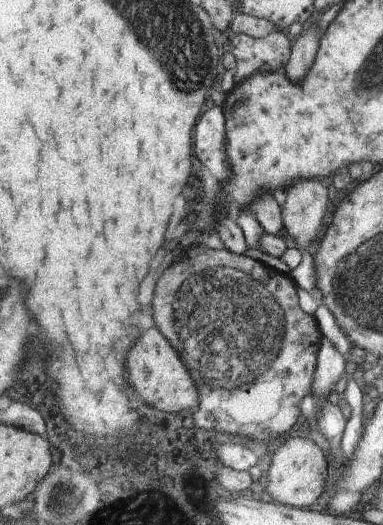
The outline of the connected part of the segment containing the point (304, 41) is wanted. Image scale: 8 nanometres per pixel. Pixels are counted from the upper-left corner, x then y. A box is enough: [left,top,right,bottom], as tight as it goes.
[286,20,321,80]

